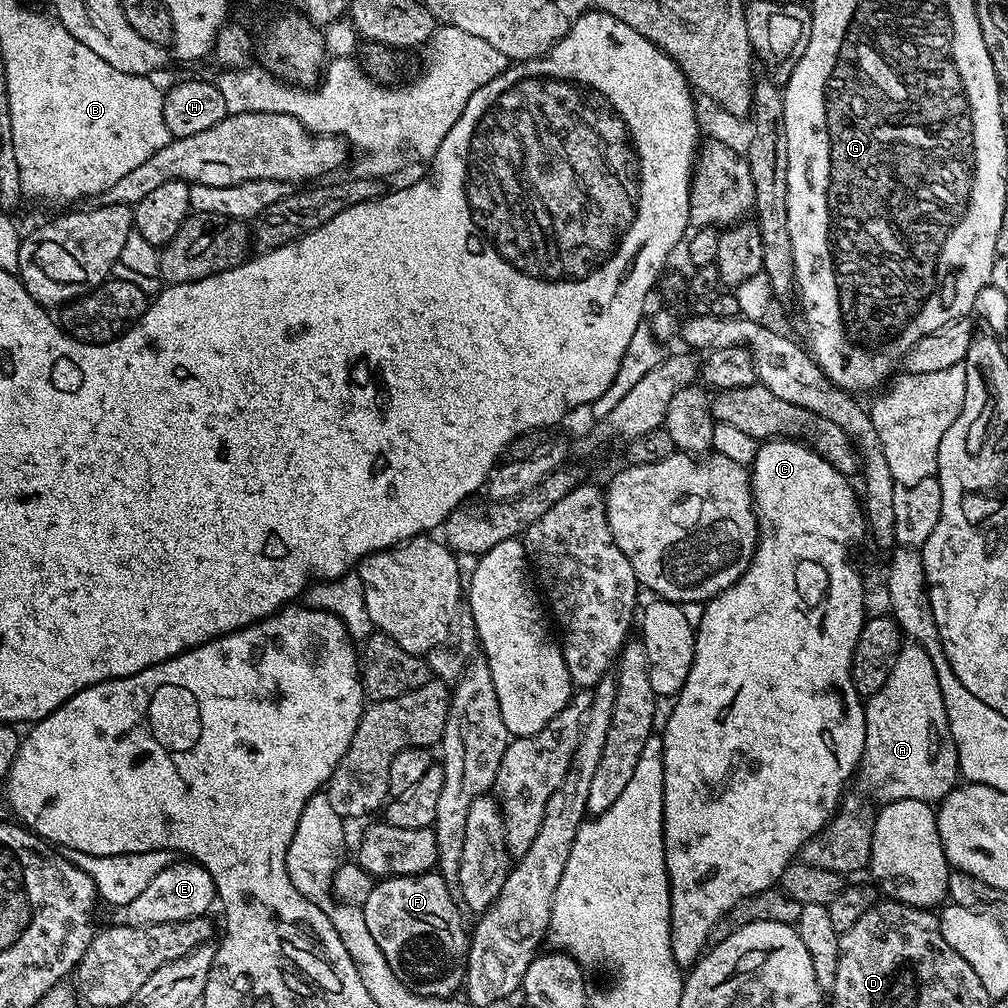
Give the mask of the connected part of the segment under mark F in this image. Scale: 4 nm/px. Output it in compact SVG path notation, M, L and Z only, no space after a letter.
M436 870L419 872L416 876L390 876L374 884L362 905L366 924L370 926L374 940L397 973L411 981L421 996L451 997L458 980L461 981L464 976L466 934L460 930L460 912L452 901L451 892L450 886Z

